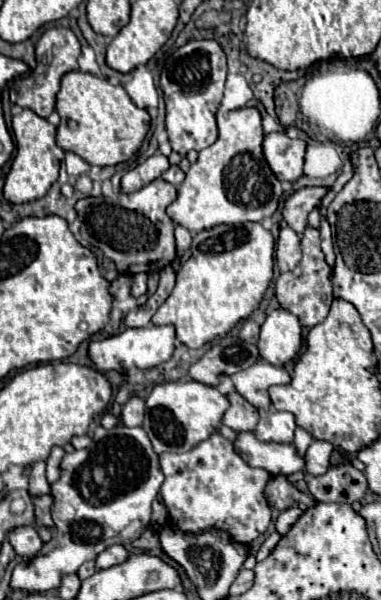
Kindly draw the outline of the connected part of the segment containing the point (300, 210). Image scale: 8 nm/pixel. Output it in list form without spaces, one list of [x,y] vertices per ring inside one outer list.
[[[311,186],[311,188],[301,188],[297,190],[293,196],[287,198],[285,202],[285,210],[283,210],[283,216],[285,216],[285,222],[301,236],[305,226],[307,226],[307,216],[313,208],[321,206],[321,200],[323,196],[329,192],[329,188],[317,188],[317,186]]]

